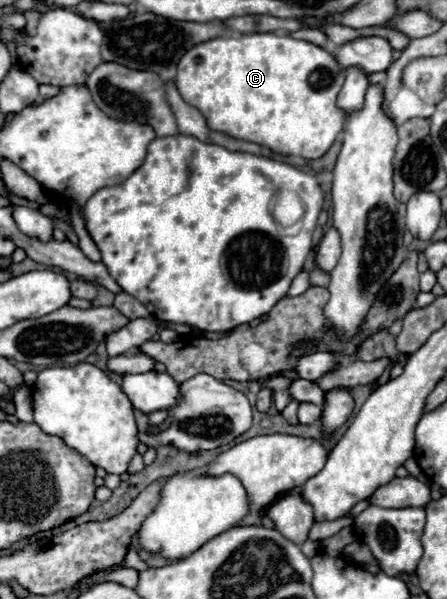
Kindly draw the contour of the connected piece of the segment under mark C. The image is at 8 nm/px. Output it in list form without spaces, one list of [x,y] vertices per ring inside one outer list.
[[[276,33],[216,37],[204,45],[196,45],[180,59],[176,77],[178,93],[204,115],[212,131],[258,143],[280,155],[298,155],[304,159],[320,159],[342,131],[344,109],[336,105],[342,83],[344,71],[328,51],[314,43]]]

